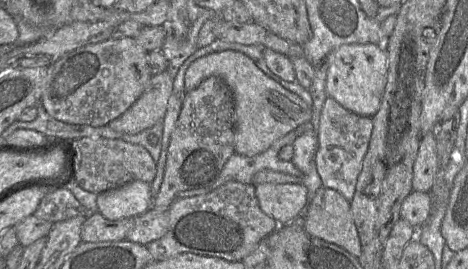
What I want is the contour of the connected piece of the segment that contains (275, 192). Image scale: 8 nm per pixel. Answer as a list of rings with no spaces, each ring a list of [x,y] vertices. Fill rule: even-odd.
[[[261,183],[255,185],[261,210],[286,225],[300,217],[307,203],[307,188],[302,183]]]

